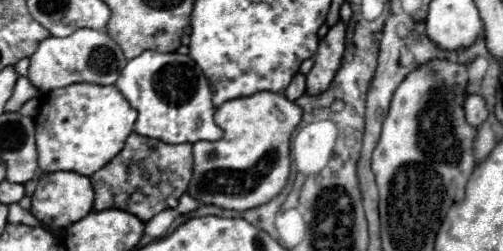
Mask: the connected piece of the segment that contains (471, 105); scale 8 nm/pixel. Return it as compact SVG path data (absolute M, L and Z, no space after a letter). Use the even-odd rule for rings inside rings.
M469 95L463 107L465 107L465 121L471 127L479 127L487 119L487 107L481 95Z

